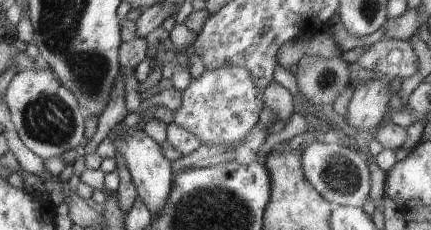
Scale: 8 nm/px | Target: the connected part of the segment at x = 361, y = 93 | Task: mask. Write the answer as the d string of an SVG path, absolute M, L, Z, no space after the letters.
M384 80L364 82L348 101L346 122L357 130L373 129L388 114L394 94Z

